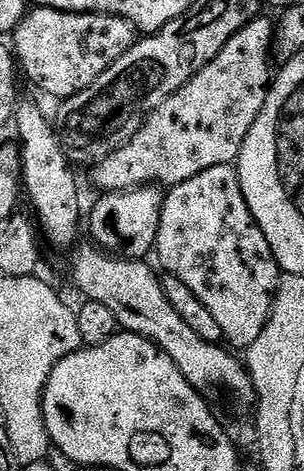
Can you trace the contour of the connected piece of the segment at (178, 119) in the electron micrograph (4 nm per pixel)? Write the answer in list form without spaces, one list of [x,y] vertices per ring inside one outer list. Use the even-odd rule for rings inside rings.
[[[255,17],[240,33],[220,49],[220,53],[200,73],[196,73],[180,90],[169,95],[163,103],[157,104],[147,115],[144,125],[118,151],[100,161],[93,168],[94,183],[99,192],[130,191],[134,187],[161,185],[169,189],[196,177],[204,169],[212,169],[216,165],[233,164],[244,145],[244,137],[248,137],[248,129],[256,125],[256,117],[260,117],[260,109],[264,109],[266,95],[272,82],[272,44],[274,42],[275,20]]]

